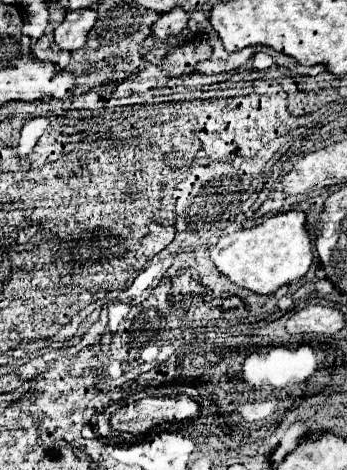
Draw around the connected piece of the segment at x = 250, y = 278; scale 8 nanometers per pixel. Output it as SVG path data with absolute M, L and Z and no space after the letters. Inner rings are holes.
M288 211L278 213L264 223L230 233L218 241L212 251L212 263L220 273L224 273L236 285L268 295L288 285L300 277L304 277L312 265L312 243L306 229L306 213L302 211Z

